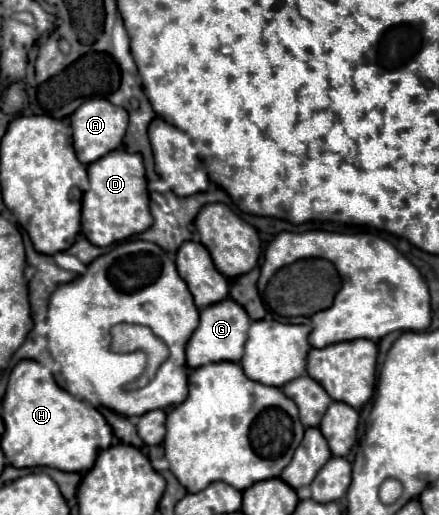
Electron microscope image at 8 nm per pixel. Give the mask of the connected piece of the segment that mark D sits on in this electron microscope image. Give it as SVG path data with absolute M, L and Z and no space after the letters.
M112 151L90 165L90 189L84 193L82 201L82 233L98 247L108 247L138 235L152 225L149 202L142 155Z

